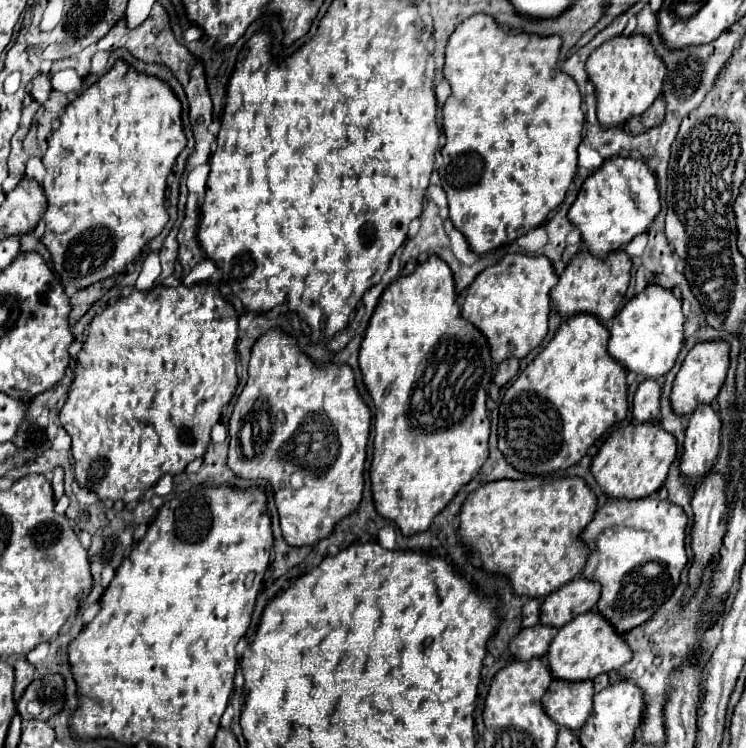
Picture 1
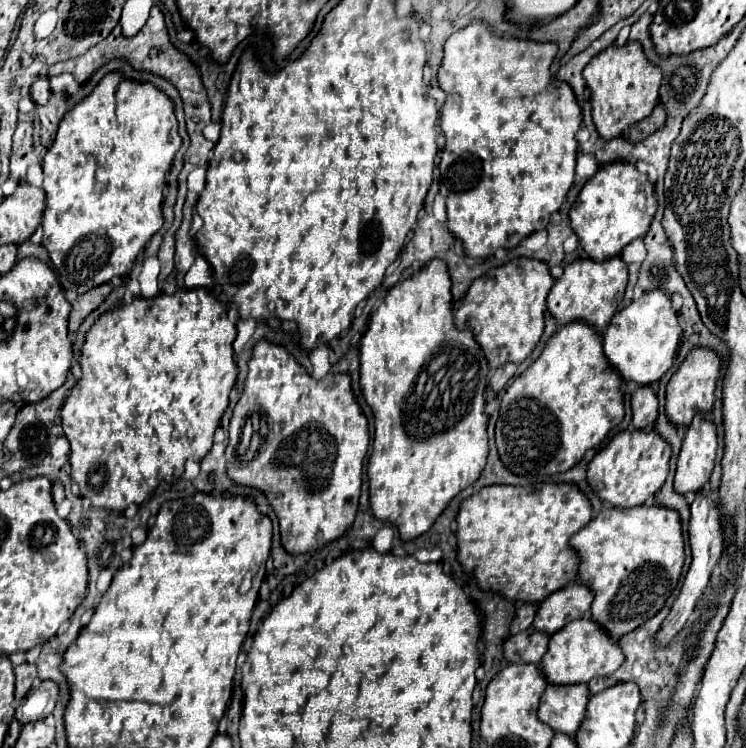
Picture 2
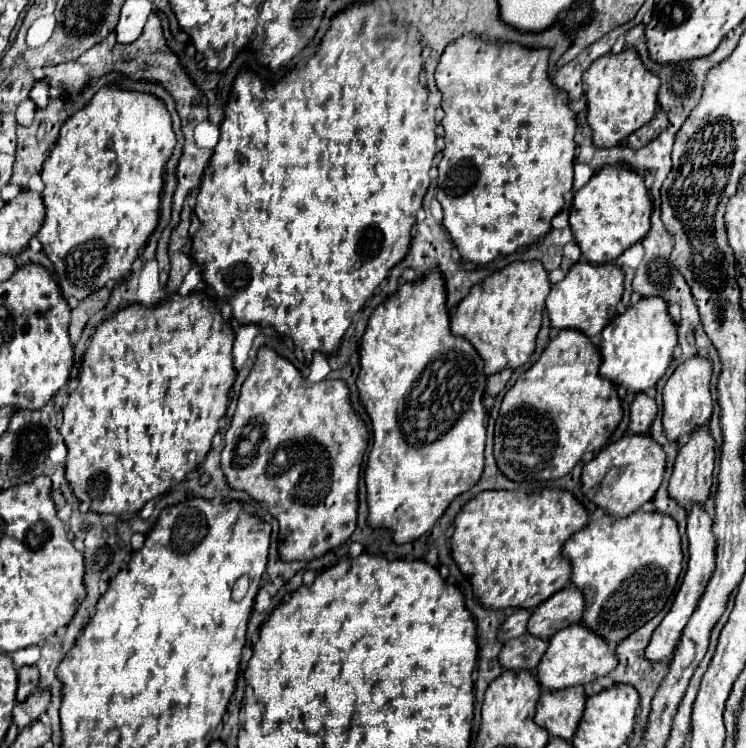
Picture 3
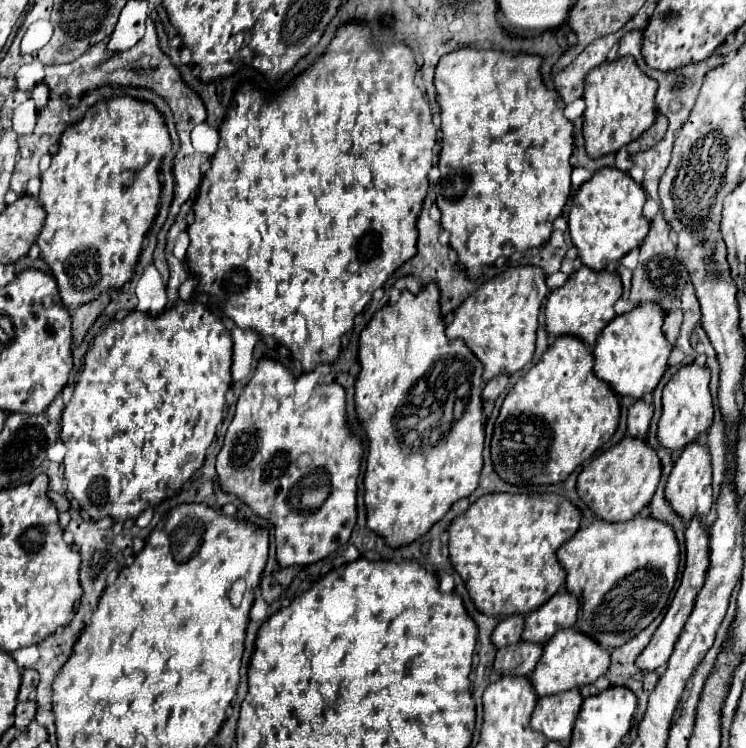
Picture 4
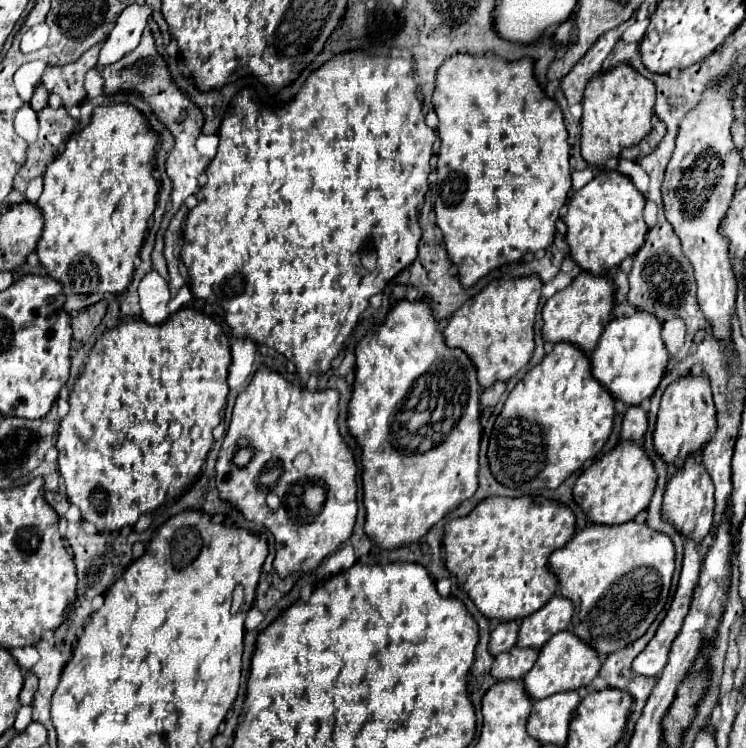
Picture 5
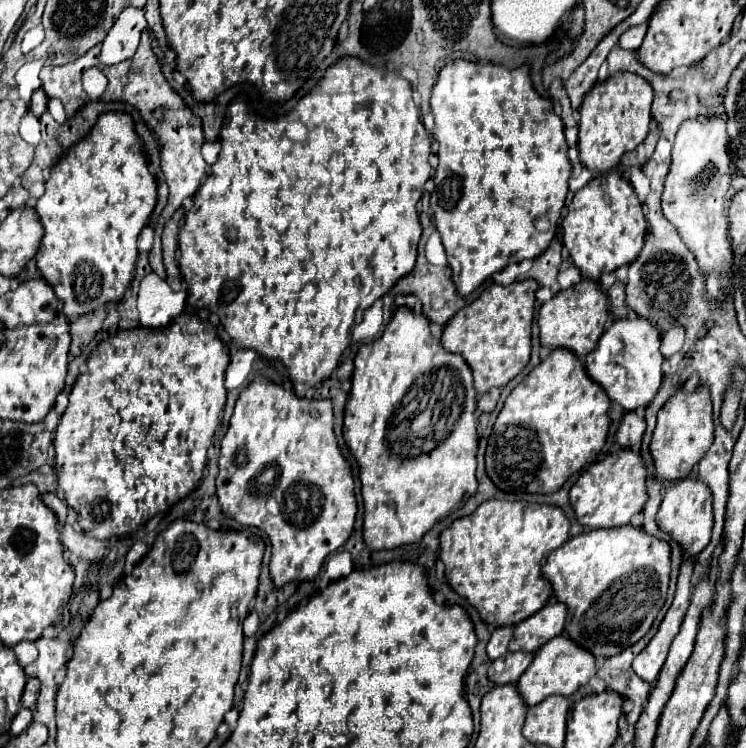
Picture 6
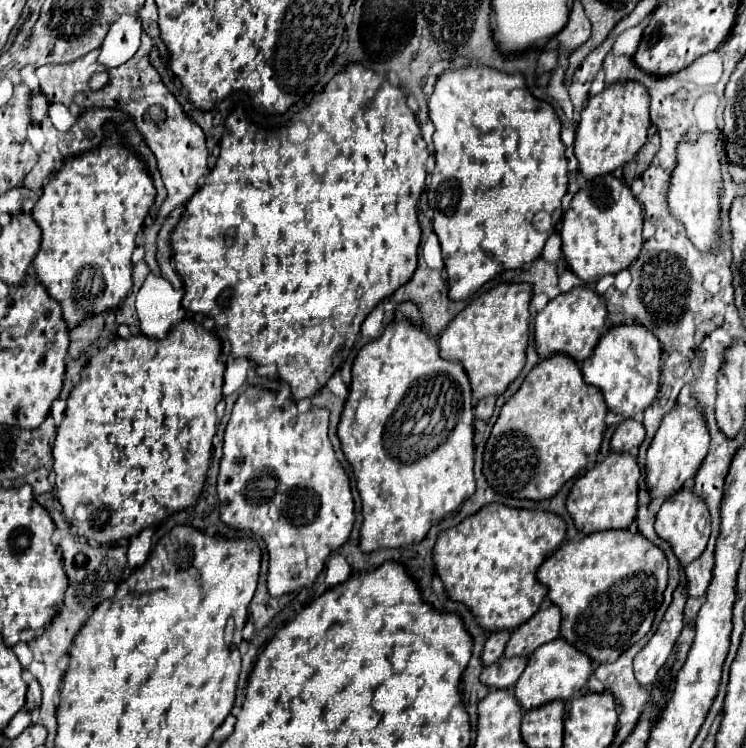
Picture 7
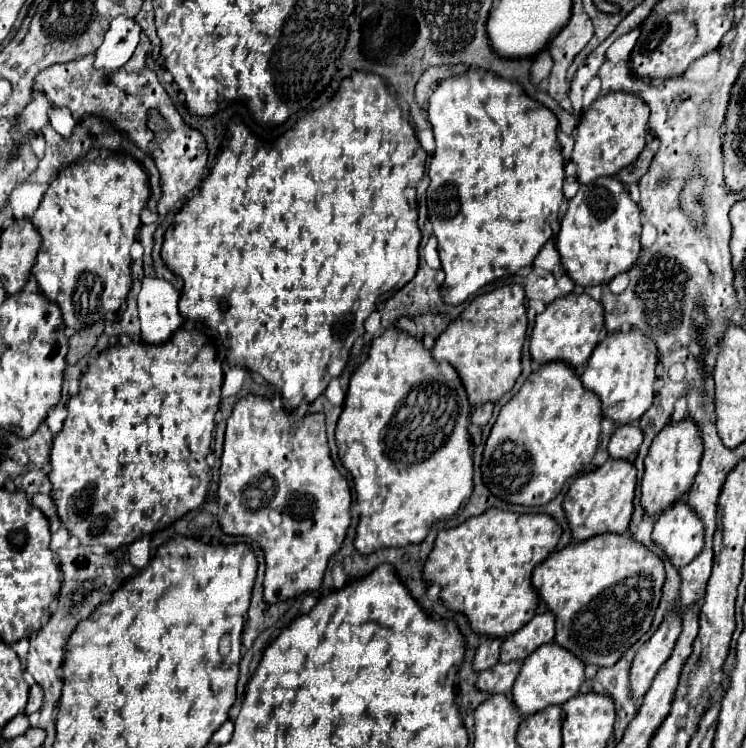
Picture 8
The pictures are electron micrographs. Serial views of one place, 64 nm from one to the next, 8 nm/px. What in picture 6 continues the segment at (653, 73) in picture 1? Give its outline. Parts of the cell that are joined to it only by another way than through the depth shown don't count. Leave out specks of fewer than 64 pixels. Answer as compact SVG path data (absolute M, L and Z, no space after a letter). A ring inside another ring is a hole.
M614 74L584 96L578 124L578 152L582 164L592 172L606 172L620 162L620 156L634 150L650 130L650 106L654 90L636 74Z

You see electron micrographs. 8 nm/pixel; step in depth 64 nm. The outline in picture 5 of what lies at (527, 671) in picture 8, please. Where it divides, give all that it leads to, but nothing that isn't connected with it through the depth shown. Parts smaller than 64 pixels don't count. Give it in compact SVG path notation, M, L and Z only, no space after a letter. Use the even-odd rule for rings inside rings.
M566 630L566 632L554 634L554 638L548 640L540 648L540 656L538 656L536 664L524 676L524 686L526 686L526 692L534 700L548 698L558 692L568 692L568 690L576 690L580 686L588 686L598 676L600 666L602 666L600 656L590 646L584 646L584 642L580 642L570 630Z

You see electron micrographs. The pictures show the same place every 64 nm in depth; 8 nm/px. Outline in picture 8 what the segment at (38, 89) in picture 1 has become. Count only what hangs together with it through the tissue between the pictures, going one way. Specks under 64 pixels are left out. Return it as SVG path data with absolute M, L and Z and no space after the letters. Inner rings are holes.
M36 92L32 96L32 102L24 108L24 112L20 114L20 124L18 124L18 132L14 134L14 138L20 142L24 136L32 136L38 134L46 124L48 124L48 108L52 104L48 102L48 98L44 98L42 92Z

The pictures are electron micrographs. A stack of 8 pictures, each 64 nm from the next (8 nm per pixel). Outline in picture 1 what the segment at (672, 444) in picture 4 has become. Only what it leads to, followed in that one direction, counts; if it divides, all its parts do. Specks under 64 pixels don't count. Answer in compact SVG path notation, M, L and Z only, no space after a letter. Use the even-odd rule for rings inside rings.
M710 340L710 342L698 342L686 356L680 372L676 374L674 386L672 386L672 408L678 414L692 414L692 410L698 404L710 404L716 400L724 380L726 372L730 368L730 344L726 340Z

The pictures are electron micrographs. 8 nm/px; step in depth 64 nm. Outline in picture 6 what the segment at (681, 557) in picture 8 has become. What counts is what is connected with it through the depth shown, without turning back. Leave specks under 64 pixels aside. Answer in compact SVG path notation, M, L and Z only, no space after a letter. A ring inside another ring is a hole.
M688 476L682 482L672 482L666 488L656 522L660 530L668 532L676 542L680 542L688 556L696 556L710 542L712 532L712 492L708 490L708 484L700 482L696 476Z

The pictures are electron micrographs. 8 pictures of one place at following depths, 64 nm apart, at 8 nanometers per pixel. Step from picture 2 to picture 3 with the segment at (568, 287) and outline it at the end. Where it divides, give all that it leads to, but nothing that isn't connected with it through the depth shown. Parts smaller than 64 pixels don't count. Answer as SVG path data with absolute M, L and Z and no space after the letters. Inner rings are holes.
M580 260L572 264L566 278L552 286L546 298L546 310L552 328L576 328L590 338L598 338L602 328L616 316L616 304L622 298L624 272L616 264L590 264Z

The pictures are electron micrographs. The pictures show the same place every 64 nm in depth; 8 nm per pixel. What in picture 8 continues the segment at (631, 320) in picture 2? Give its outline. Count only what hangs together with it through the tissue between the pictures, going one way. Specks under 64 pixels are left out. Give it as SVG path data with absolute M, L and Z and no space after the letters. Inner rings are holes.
M616 330L608 332L606 338L596 346L592 358L582 370L580 380L588 390L598 394L606 418L618 424L632 424L652 406L656 364L658 364L658 350L652 338L644 336L638 330L628 330L628 332Z

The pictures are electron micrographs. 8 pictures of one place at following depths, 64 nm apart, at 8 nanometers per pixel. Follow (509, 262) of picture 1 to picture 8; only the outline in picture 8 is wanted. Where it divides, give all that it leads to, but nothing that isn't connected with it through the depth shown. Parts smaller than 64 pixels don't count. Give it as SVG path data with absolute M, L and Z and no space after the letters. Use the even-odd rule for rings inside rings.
M506 284L502 288L476 296L466 306L466 310L452 322L452 326L448 326L444 334L440 334L440 338L432 348L432 354L436 354L436 360L446 360L456 370L460 370L460 378L468 392L468 400L476 408L484 402L496 402L514 386L516 378L522 372L522 346L526 342L526 328L528 320L526 320L524 288L520 284Z

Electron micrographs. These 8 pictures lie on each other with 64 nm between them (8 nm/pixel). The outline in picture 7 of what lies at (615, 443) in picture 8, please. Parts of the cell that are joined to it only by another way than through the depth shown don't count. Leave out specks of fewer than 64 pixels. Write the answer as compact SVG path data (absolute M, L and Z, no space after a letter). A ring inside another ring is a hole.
M626 418L618 430L612 436L612 448L616 452L634 452L644 440L644 424L634 420L634 418Z

